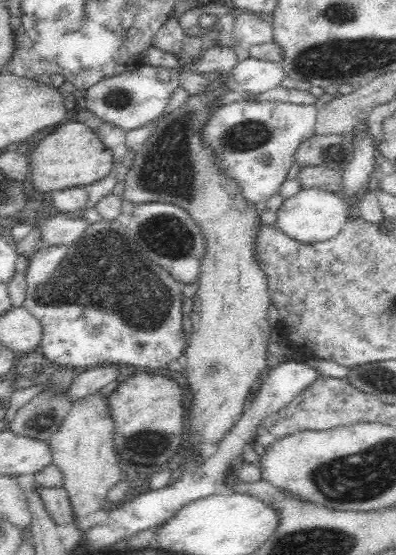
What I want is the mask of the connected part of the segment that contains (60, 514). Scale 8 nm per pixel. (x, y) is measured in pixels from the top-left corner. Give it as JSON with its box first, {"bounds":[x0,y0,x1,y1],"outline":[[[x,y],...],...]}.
{"bounds":[36,486,76,525],"outline":[[[36,486],[36,493],[43,501],[48,515],[57,525],[76,524],[73,509],[67,494],[67,491],[61,487],[43,487]]]}

